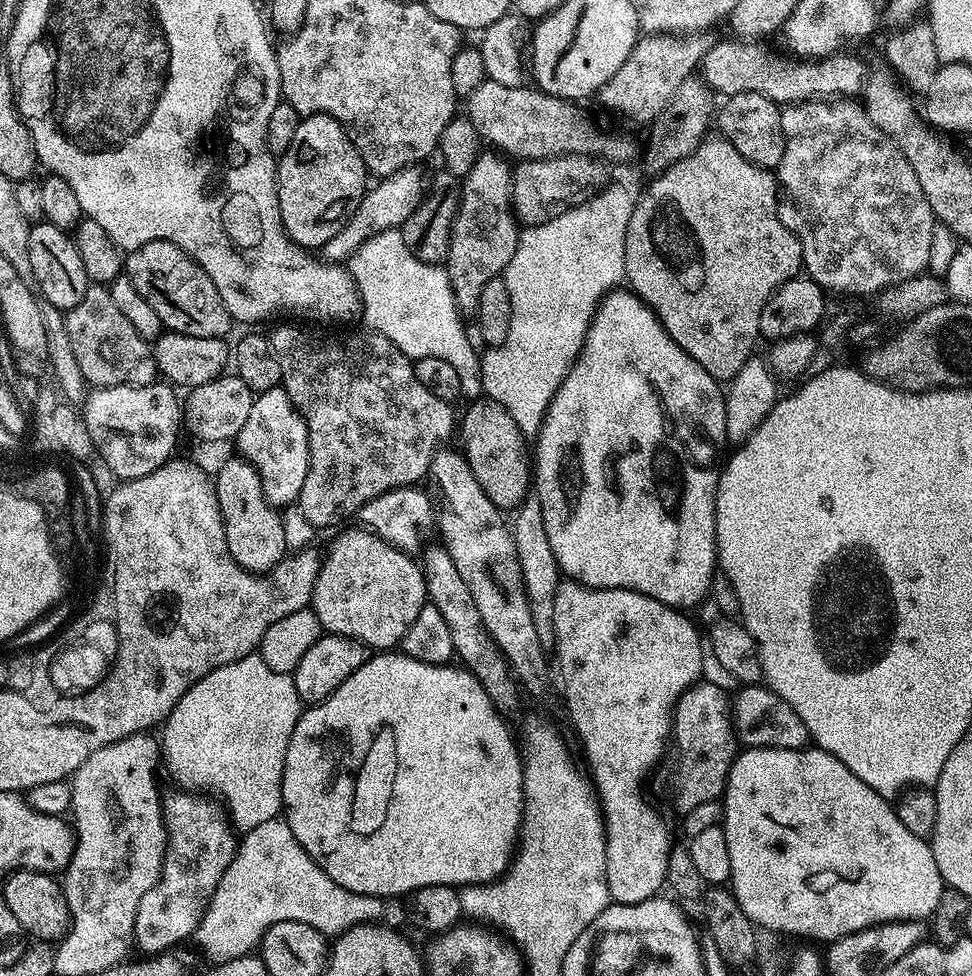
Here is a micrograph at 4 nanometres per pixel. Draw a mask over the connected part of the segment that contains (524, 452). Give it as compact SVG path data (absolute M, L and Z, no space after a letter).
M476 398L469 404L472 405L464 412L462 455L470 470L474 470L474 478L478 478L486 498L496 508L515 510L530 492L530 448L524 445L526 437L518 430L514 418L510 418L506 406L487 398Z

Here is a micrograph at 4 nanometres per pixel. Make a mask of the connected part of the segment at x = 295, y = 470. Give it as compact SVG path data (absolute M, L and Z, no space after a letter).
M271 388L257 395L254 406L250 406L246 426L242 426L235 443L240 444L239 453L258 470L269 502L274 506L292 506L299 501L302 482L306 482L306 470L310 466L308 422L286 389Z

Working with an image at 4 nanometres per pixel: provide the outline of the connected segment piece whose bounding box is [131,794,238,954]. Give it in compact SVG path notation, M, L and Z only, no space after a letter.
M176 794L180 796L163 797L164 819L168 830L168 846L164 851L164 869L160 881L153 888L142 894L142 902L138 902L138 914L134 918L134 930L131 939L141 948L141 953L166 952L175 949L184 939L191 937L200 924L202 905L206 897L218 886L222 874L226 874L226 866L236 853L237 833L219 803L210 804L200 794Z

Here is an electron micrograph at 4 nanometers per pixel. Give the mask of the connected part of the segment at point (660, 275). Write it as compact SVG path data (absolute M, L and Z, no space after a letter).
M719 134L709 135L694 150L694 154L686 157L682 162L675 164L665 173L661 173L656 179L651 181L652 186L645 190L644 197L635 201L632 213L630 214L630 226L626 226L626 254L624 255L624 280L627 287L636 293L636 296L646 305L650 311L662 322L666 334L706 370L715 380L727 382L746 366L746 362L753 359L754 352L752 347L755 346L756 340L761 339L760 335L760 315L762 306L770 302L774 293L784 285L787 280L795 280L801 275L804 259L802 258L802 246L798 238L789 228L784 225L780 217L781 209L776 208L776 192L778 196L778 180L775 175L767 168L759 168L750 163L734 146L725 140Z

